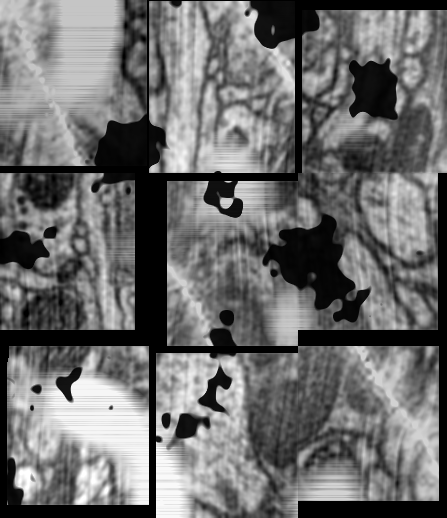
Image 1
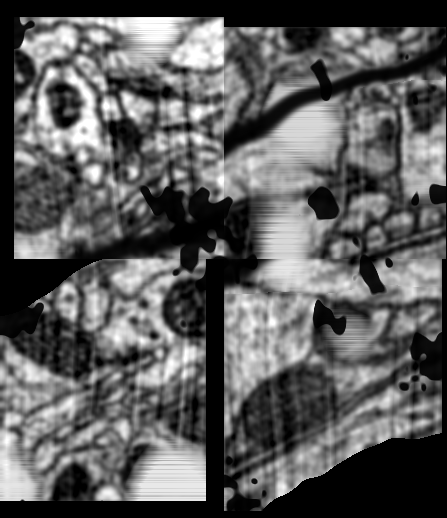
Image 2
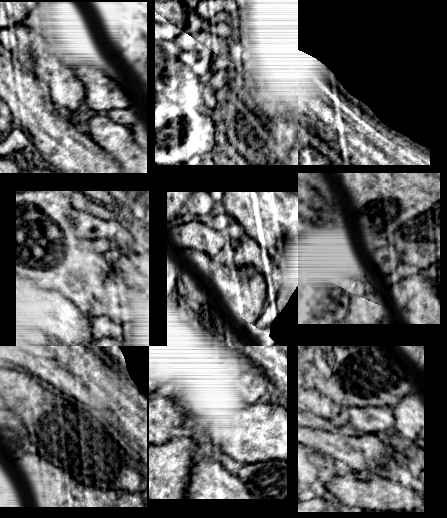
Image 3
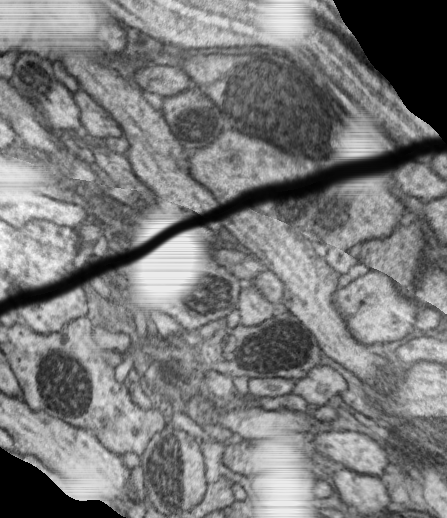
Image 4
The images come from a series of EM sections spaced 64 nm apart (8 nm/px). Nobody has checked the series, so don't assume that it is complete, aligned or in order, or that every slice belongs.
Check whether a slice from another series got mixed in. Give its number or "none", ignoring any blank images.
none

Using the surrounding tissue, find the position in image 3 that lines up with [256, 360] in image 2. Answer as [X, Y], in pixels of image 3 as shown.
[61, 498]

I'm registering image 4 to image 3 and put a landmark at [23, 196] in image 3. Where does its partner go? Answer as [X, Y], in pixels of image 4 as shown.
[50, 340]

